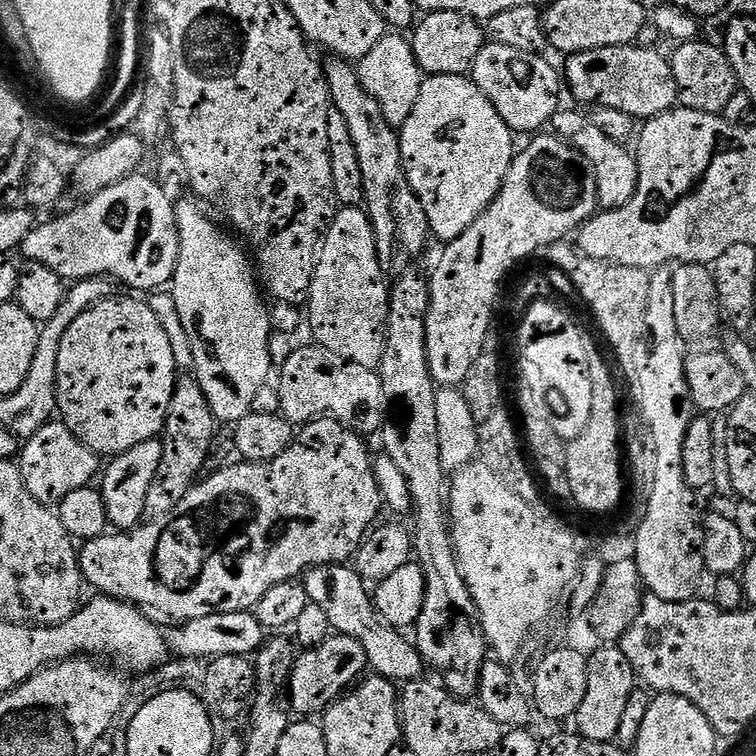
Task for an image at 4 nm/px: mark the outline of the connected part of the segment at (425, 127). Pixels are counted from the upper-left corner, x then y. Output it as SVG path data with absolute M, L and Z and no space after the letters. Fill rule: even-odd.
M429 75L421 79L416 101L408 110L408 117L399 125L400 165L404 167L404 177L418 198L426 214L429 233L441 236L441 241L454 239L466 226L492 203L504 170L513 155L514 133L494 110L490 98L478 90L478 86L467 75Z

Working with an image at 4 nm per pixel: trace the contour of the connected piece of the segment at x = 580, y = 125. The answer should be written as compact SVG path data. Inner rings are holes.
M564 108L561 112L559 109L553 111L550 128L560 139L578 149L584 157L585 165L590 169L590 175L596 185L596 199L601 205L612 208L623 204L632 195L637 178L635 155L629 149L627 152L621 141L602 134L602 130L594 126L591 115L583 116L572 108Z

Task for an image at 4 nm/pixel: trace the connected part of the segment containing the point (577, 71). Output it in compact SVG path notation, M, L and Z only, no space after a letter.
M635 43L614 44L571 53L565 59L568 61L564 64L564 80L568 83L573 98L581 100L584 104L592 104L591 106L618 110L626 118L632 118L632 116L647 118L656 116L659 112L667 112L678 100L669 57L667 55L663 56L660 52L655 52L652 48L636 47L640 46Z

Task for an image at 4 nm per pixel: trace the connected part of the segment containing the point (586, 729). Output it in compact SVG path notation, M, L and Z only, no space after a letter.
M601 643L593 652L587 653L588 673L586 674L586 696L574 714L575 731L587 740L612 742L617 739L616 731L624 724L624 711L632 696L632 687L638 679L632 671L626 654L615 643Z

